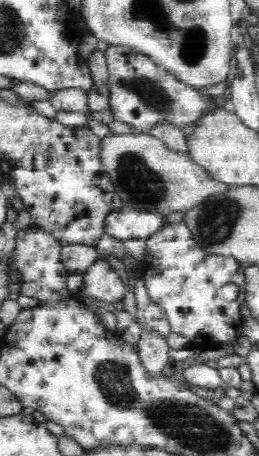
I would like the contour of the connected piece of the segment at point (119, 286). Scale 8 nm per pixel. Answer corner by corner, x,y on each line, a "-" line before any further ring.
102,258
90,264
83,274
83,285
76,296
93,297
96,301
110,303
115,307
122,302
126,293
126,285
109,264

